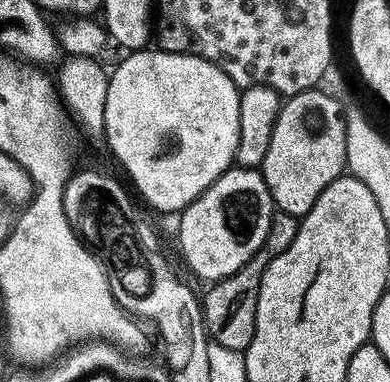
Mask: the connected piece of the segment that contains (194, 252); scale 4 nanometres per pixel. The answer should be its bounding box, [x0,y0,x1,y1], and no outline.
[177,168,275,282]

